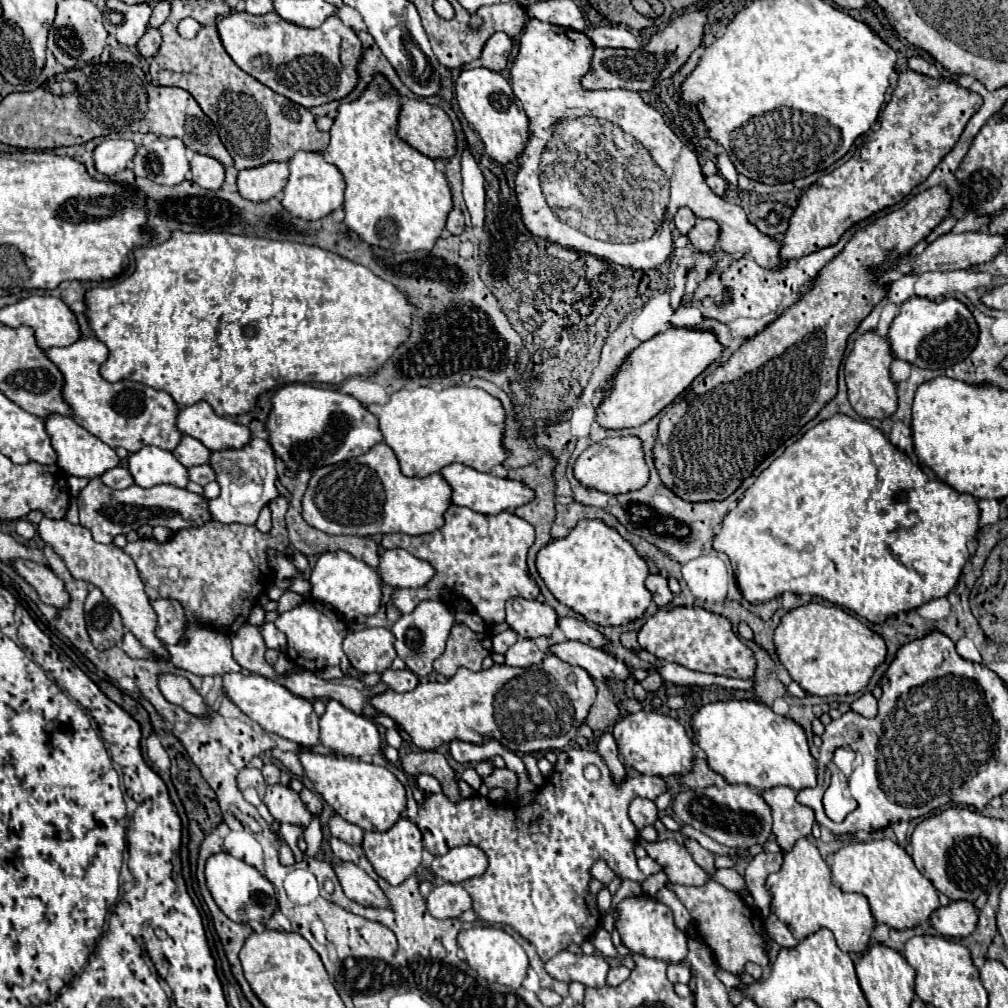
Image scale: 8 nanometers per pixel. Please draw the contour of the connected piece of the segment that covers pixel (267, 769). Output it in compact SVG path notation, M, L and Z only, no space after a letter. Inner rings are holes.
M274 763L264 765L264 767L262 767L262 775L264 775L264 779L266 779L268 785L274 785L274 783L280 781L280 769L278 769Z

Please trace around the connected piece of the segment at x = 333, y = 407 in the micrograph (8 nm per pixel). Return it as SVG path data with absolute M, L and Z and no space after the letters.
M306 383L284 385L274 393L266 429L274 453L296 473L364 455L384 439L376 415L372 415L358 399L340 393L338 389Z

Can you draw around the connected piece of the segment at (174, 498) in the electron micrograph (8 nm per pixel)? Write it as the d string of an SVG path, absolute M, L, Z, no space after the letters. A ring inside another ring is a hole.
M98 477L92 479L80 491L78 509L80 509L80 525L90 529L94 541L98 543L112 543L116 535L126 535L130 531L136 531L144 523L152 527L164 525L178 531L184 527L202 527L204 523L212 521L212 515L208 515L208 499L204 495L172 485L156 485L150 489L132 485L124 491L116 491L106 487Z

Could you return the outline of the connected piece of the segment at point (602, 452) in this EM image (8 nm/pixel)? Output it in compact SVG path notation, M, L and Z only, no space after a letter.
M620 435L620 437L606 437L600 443L592 443L574 463L576 479L592 489L620 495L628 491L638 491L648 483L648 465L644 459L640 437L636 435Z

